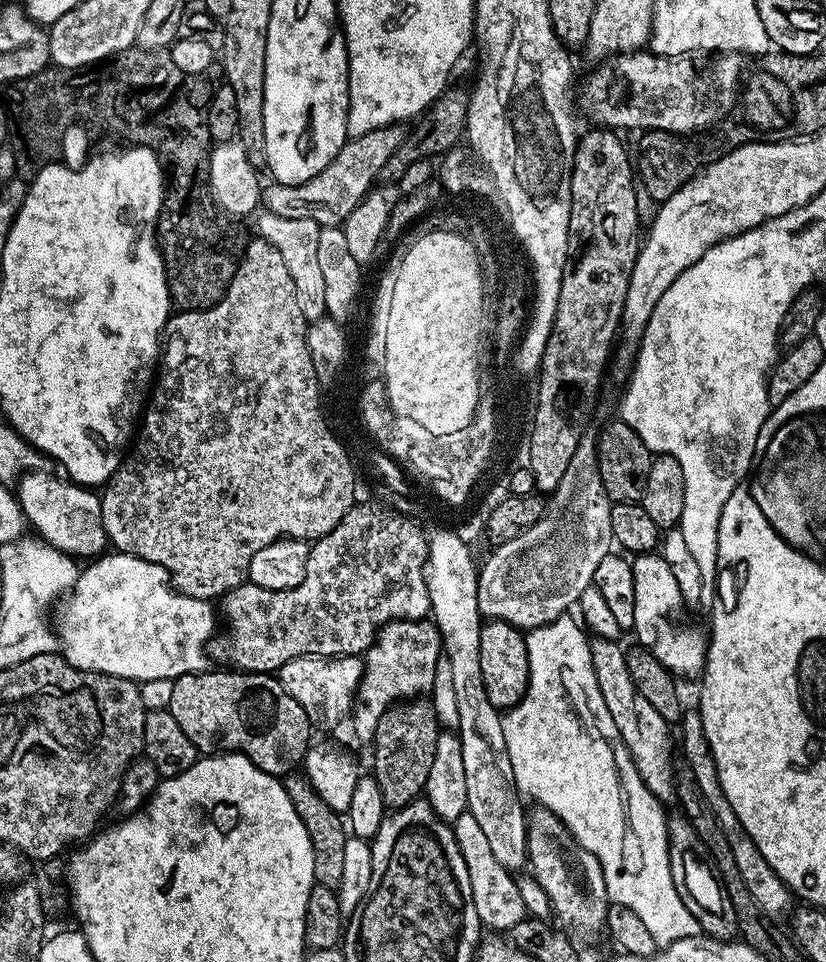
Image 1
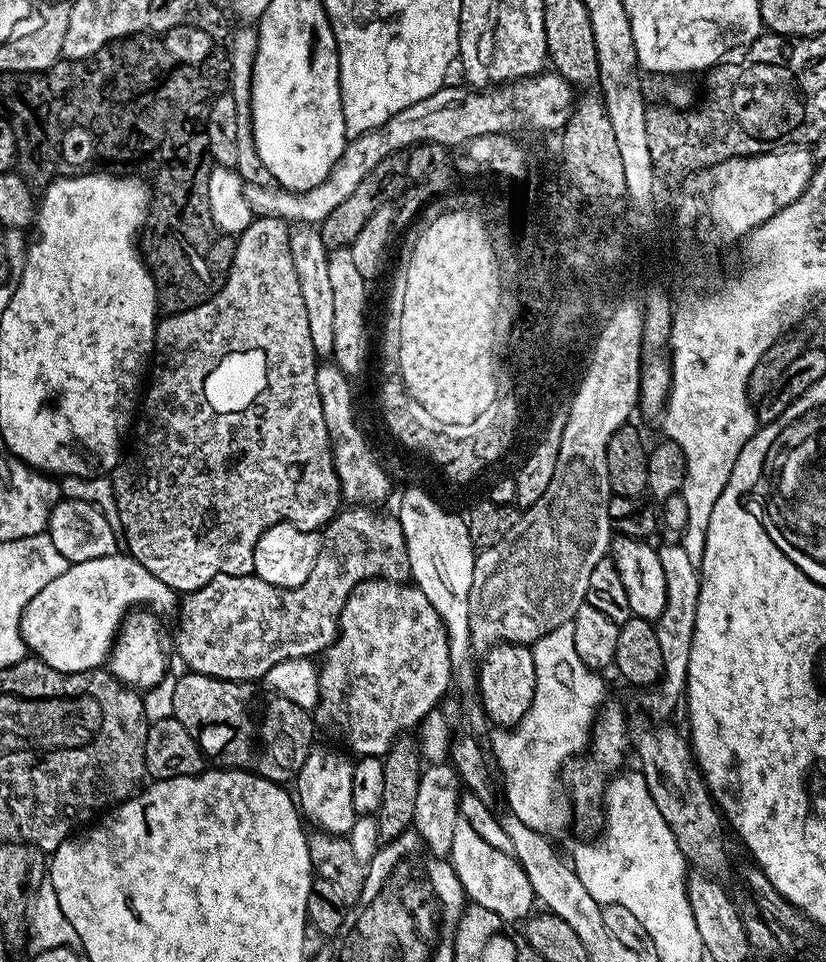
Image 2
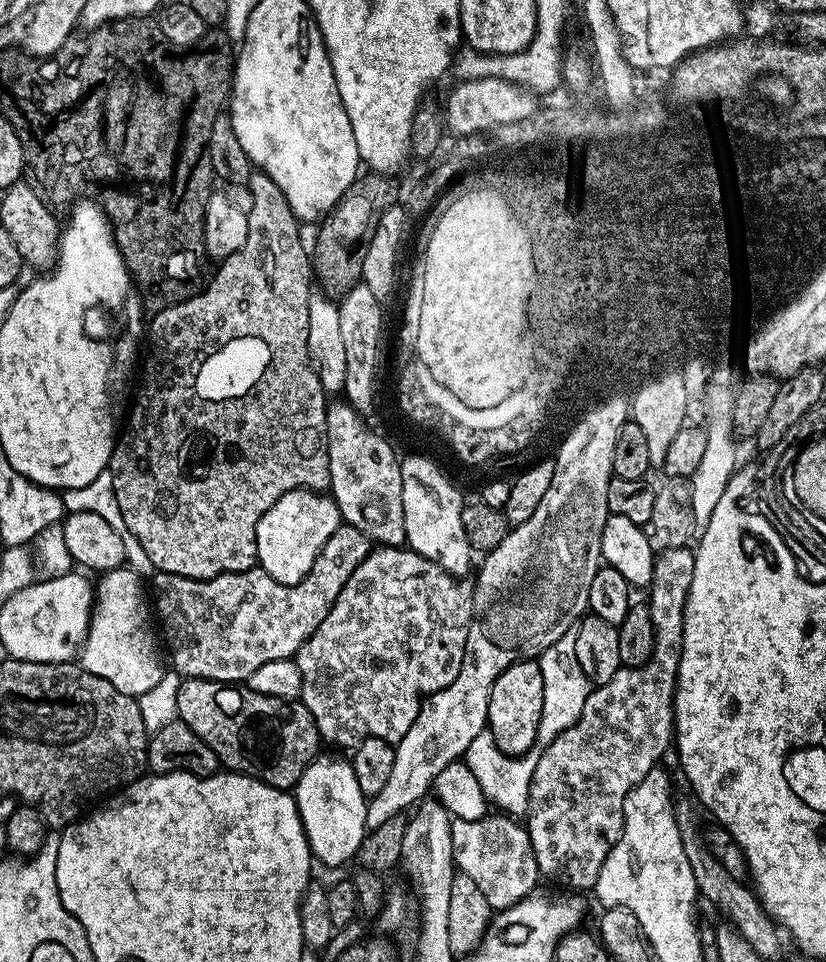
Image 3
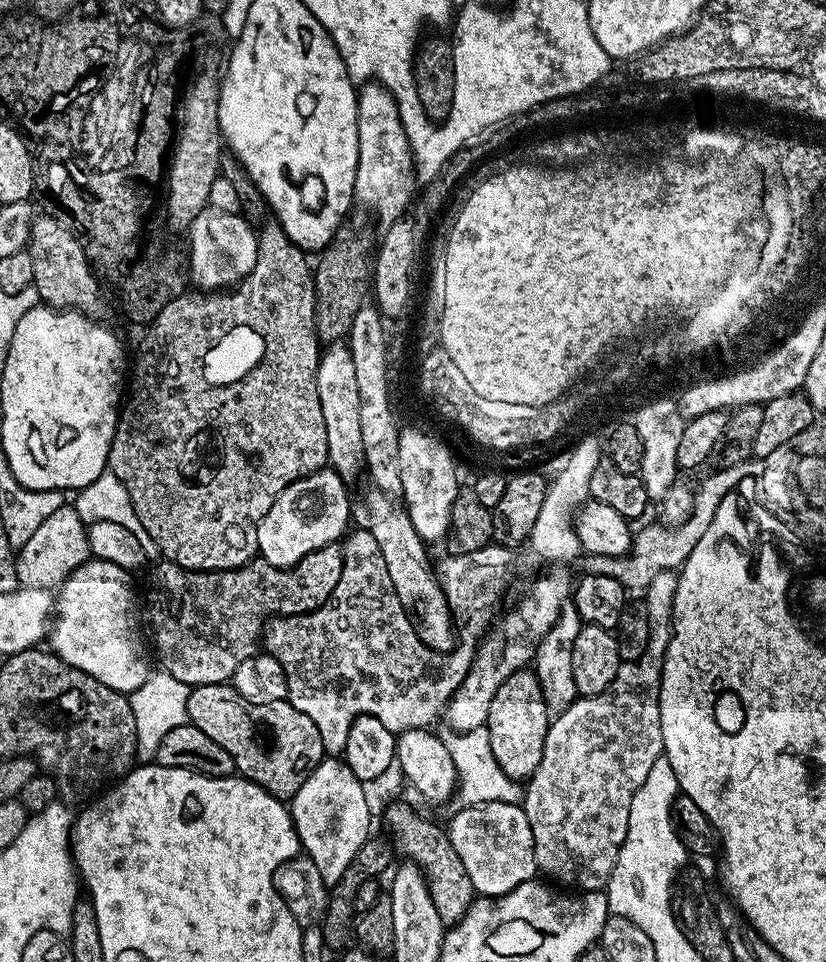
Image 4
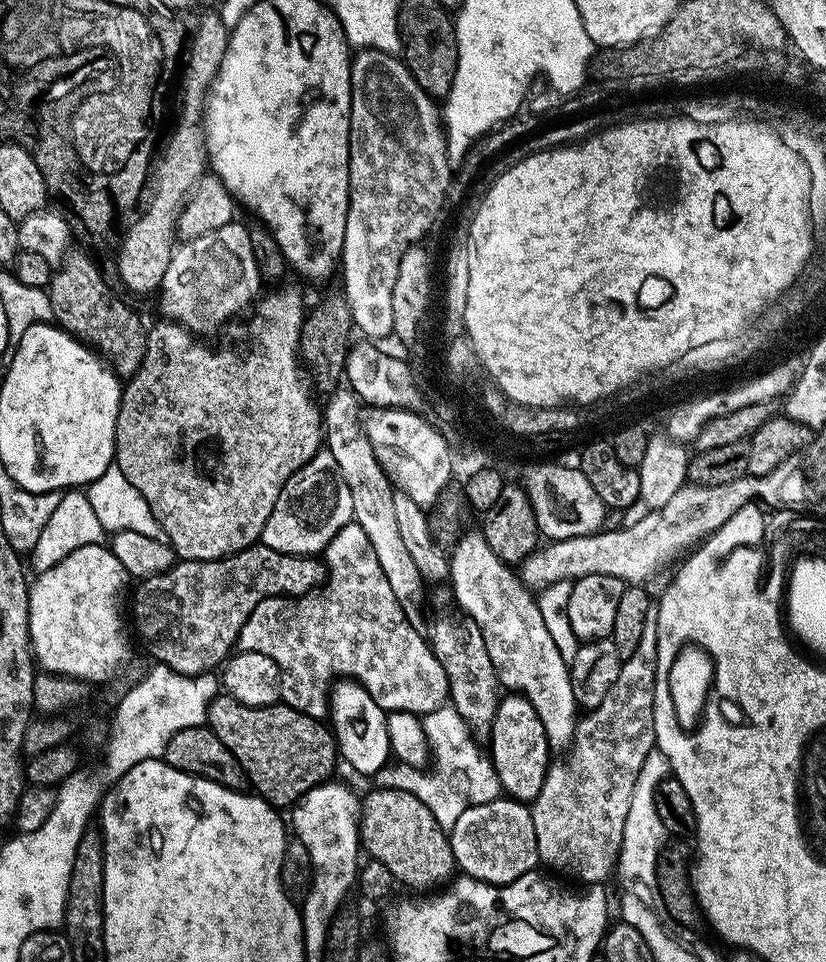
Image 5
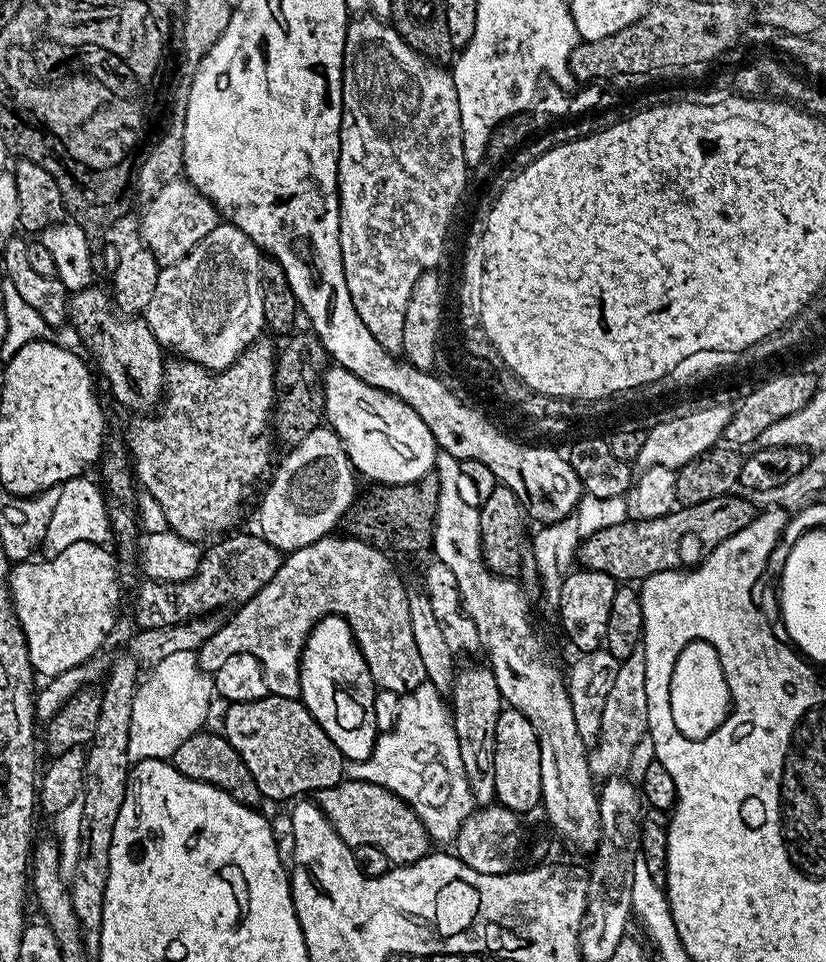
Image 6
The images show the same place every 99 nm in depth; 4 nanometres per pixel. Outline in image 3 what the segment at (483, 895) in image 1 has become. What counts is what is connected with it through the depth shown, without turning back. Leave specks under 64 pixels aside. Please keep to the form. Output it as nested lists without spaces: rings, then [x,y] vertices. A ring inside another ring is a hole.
[[[489,814],[482,820],[453,819],[452,858],[455,867],[463,875],[474,878],[474,883],[478,886],[478,890],[482,890],[482,894],[486,894],[486,902],[493,910],[514,906],[523,896],[529,896],[537,887],[536,880],[541,879],[540,871],[534,858],[532,843],[528,837],[527,827],[504,814]]]

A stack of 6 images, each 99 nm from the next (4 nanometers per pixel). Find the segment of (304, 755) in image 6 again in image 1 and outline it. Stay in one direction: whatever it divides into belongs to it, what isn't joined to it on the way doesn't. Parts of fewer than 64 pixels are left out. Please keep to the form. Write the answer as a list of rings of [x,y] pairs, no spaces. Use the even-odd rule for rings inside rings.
[[[191,672],[173,680],[173,690],[167,710],[174,714],[178,726],[182,726],[186,738],[194,742],[197,753],[223,754],[241,752],[254,766],[261,768],[266,774],[283,778],[295,773],[303,765],[304,755],[308,753],[310,741],[313,739],[314,726],[306,718],[306,710],[290,698],[290,694],[281,686],[275,675],[266,672]]]

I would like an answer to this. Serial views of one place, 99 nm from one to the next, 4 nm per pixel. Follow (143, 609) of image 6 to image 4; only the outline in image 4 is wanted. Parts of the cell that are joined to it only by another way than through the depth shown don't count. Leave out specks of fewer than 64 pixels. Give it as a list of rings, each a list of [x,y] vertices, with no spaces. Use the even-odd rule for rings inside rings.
[[[336,542],[306,554],[291,568],[276,568],[263,558],[254,558],[249,564],[224,572],[202,572],[160,562],[148,576],[148,624],[152,627],[159,667],[189,686],[231,681],[234,670],[238,670],[246,658],[257,655],[264,625],[277,616],[298,616],[321,608],[330,594],[334,594],[334,586],[338,586],[338,578],[342,578],[343,565],[344,549]]]

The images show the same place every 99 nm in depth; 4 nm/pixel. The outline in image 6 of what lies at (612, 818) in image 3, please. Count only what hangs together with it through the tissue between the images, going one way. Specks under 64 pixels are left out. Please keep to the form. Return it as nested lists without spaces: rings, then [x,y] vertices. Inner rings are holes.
[[[643,647],[636,648],[630,658],[620,661],[618,678],[614,678],[614,687],[606,698],[606,707],[602,710],[602,730],[600,737],[596,739],[594,747],[589,751],[588,761],[593,777],[607,778],[619,776],[632,763],[632,757],[636,755],[638,742],[648,735],[648,715],[646,714],[646,654]]]

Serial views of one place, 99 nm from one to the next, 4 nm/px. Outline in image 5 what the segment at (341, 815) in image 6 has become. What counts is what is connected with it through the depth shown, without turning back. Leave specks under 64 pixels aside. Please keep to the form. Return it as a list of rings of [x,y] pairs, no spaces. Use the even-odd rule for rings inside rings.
[[[376,786],[368,797],[366,795],[363,797],[360,806],[360,847],[371,859],[386,866],[389,877],[395,883],[397,880],[408,888],[439,889],[447,885],[457,871],[449,833],[440,825],[438,818],[434,818],[430,806],[426,806],[426,802],[422,802],[406,790]]]

